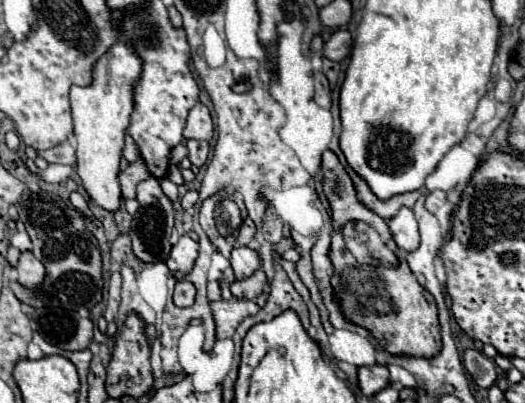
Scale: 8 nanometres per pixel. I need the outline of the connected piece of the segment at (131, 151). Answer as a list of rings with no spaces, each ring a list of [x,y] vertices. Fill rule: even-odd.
[[[126,134],[125,137],[122,156],[130,163],[136,161],[140,157],[138,147],[136,147],[136,143],[134,143],[134,139],[132,139],[132,137],[130,137],[130,135],[128,134]]]

